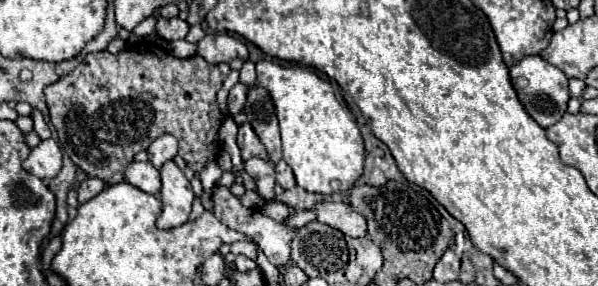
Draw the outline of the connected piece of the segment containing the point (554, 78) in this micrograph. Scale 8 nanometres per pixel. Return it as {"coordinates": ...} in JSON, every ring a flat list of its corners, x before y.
{"coordinates":[[526,56,516,66,510,68,510,78,512,78,512,84,514,84,516,92,518,92,520,102,524,104,528,114,542,128,550,128,552,124,556,124,564,116,570,94,568,94,568,78,562,74,562,70,548,64,540,56]]}

